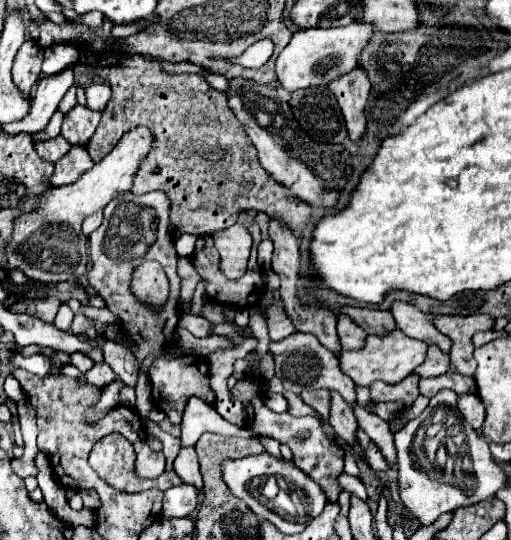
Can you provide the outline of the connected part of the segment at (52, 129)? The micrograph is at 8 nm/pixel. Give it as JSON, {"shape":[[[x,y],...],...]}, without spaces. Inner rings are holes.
{"shape":[[[56,111],[44,131],[39,131],[38,133],[32,134],[32,138],[34,138],[33,140],[45,141],[57,137],[61,131],[62,117],[64,117],[64,115],[62,115],[60,111]]]}

